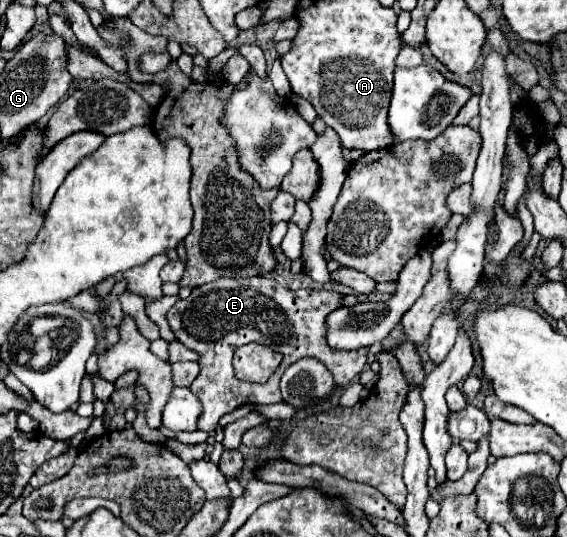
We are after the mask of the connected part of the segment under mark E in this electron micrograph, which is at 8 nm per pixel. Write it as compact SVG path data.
M246 277L246 279L218 279L214 283L200 285L192 291L192 295L188 299L176 301L176 305L166 313L168 325L182 345L186 345L188 349L192 349L200 355L200 375L192 383L192 393L200 399L200 403L204 407L204 411L198 419L198 429L212 433L222 415L226 415L226 413L230 413L230 411L234 411L236 407L242 407L242 405L256 405L256 403L268 405L268 403L280 403L282 401L282 397L278 393L280 373L274 373L268 379L268 383L264 383L264 385L244 383L244 381L238 381L235 377L234 371L232 371L234 349L242 347L250 341L264 343L264 345L284 353L284 371L292 363L296 363L298 359L316 357L318 361L322 361L328 367L328 371L332 373L337 386L350 384L363 371L368 360L369 347L350 351L336 351L330 349L324 343L324 319L328 317L328 311L332 311L340 305L340 297L342 295L332 291L332 289L296 289L296 291L292 291L288 287L280 287L280 283L274 281L272 277Z

